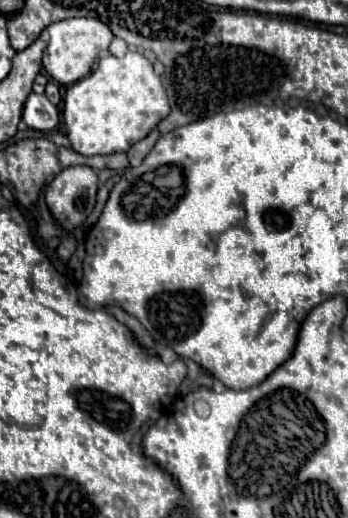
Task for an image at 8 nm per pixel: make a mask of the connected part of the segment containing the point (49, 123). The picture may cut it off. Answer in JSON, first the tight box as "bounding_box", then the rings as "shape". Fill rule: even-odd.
{"bounding_box":[22,93,60,131],"shape":[[[32,93],[26,99],[22,119],[30,129],[36,129],[36,131],[52,131],[60,125],[58,109],[44,95],[38,95],[38,93]]]}

